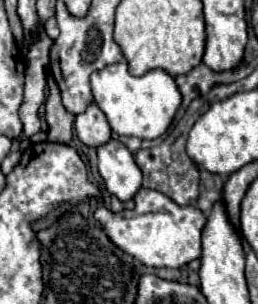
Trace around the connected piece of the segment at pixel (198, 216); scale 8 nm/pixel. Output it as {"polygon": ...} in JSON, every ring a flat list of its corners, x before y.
{"polygon":[[141,188,135,196,135,208,113,214,107,208,99,208,95,218,103,224,107,236,123,252,131,254,151,268,181,268,191,260,201,258,201,232,207,216,195,206,177,206,165,194,157,190]]}

